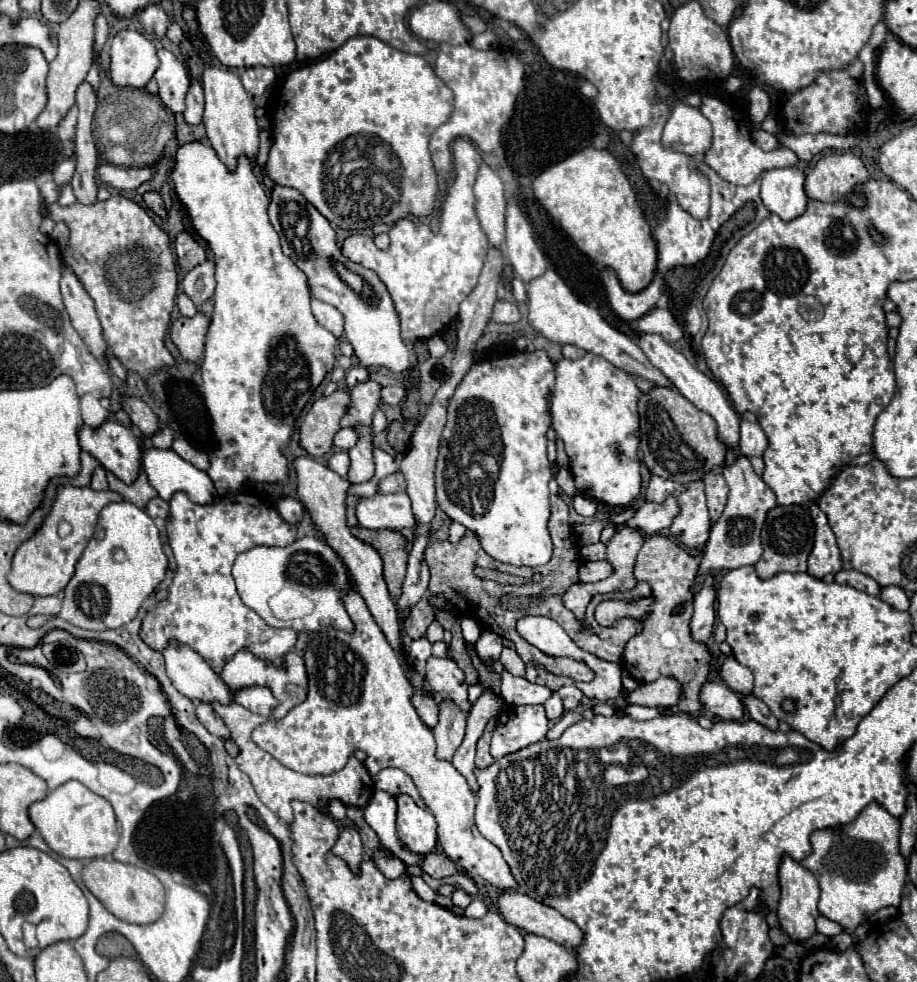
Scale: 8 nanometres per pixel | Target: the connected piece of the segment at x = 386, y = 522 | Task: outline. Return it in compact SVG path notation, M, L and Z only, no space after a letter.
M375 493L373 497L359 497L355 517L357 525L363 529L401 531L403 527L415 525L415 519L411 515L411 501L405 493Z

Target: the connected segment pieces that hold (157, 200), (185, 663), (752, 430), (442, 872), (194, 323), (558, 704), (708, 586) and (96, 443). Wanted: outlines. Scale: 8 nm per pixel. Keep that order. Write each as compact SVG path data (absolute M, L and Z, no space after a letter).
M147 191L147 193L143 195L143 203L145 203L151 211L155 211L161 219L167 217L167 211L165 211L165 207L163 207L163 199L161 199L161 195L159 195L157 191Z
M171 641L171 645L163 649L163 657L167 665L167 675L179 693L189 697L191 701L201 703L231 703L227 685L205 663L201 655L193 653L193 649Z
M741 419L741 451L745 457L763 455L767 449L767 437L759 423L751 423Z
M427 853L425 859L423 859L423 863L421 863L421 869L427 875L431 875L433 879L445 879L445 877L457 873L455 863L449 857L439 855L439 853Z
M197 313L195 317L179 317L171 327L171 339L179 353L187 361L199 363L205 347L205 331L209 327L209 317Z
M553 693L551 695L551 699L543 705L545 707L545 711L547 711L547 719L549 721L557 721L561 715L563 715L563 701L561 701L561 697L557 695L557 693Z
M713 577L705 579L703 589L695 597L695 611L689 623L691 637L697 643L705 643L711 637L715 623L715 591L713 591Z
M107 421L95 429L81 425L79 445L121 481L133 483L137 479L141 451L139 441L129 427L123 427L115 421Z

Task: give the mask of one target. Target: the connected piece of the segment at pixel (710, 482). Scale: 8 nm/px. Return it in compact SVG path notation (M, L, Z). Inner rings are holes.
M709 471L705 477L705 493L707 493L707 505L709 505L709 515L711 515L711 521L717 521L719 515L723 513L723 507L725 507L725 501L727 501L727 483L723 479L721 473L715 473L715 471Z

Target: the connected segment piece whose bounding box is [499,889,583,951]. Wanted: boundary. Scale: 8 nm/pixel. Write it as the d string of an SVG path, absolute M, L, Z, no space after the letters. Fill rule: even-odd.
M517 889L505 891L499 897L499 911L507 923L521 927L525 933L547 937L569 951L575 951L583 941L583 931L571 919L565 919L553 907L539 903Z

